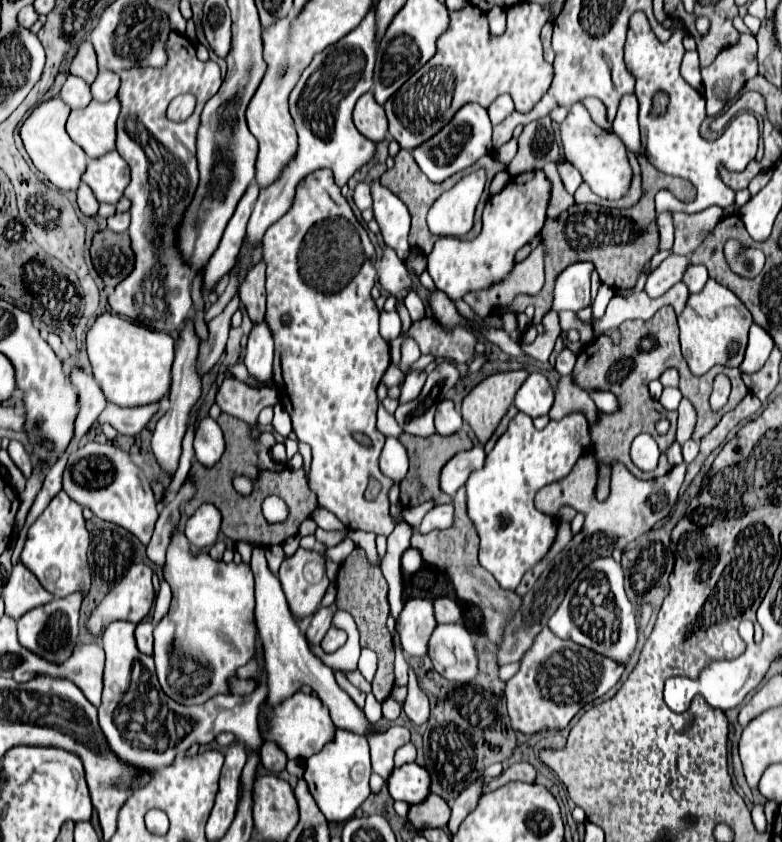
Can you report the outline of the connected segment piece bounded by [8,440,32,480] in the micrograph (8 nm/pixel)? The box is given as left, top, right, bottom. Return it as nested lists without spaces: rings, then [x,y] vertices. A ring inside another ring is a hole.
[[[12,440],[10,444],[8,444],[8,454],[10,454],[10,458],[12,458],[12,462],[20,468],[20,472],[24,474],[24,478],[28,480],[30,478],[30,470],[32,470],[32,456],[26,452],[26,448],[18,442],[18,440]]]

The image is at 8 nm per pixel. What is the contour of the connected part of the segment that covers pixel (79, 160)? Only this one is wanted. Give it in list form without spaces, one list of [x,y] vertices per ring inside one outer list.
[[[46,98],[34,106],[30,116],[20,124],[20,138],[22,144],[32,158],[34,166],[58,188],[62,190],[76,190],[82,182],[82,174],[86,170],[88,158],[80,146],[76,146],[70,136],[66,134],[66,118],[70,108],[62,104],[60,98]]]

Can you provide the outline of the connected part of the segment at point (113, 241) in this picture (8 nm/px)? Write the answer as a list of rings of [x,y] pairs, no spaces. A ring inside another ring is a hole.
[[[108,228],[102,232],[96,232],[92,238],[90,256],[108,292],[118,282],[122,282],[132,272],[132,266],[134,266],[134,254],[126,232],[116,234]]]

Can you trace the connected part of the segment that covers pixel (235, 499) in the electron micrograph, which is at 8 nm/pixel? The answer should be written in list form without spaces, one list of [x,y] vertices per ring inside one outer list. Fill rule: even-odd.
[[[220,414],[218,418],[218,424],[224,432],[224,440],[226,440],[226,452],[222,454],[222,458],[218,460],[218,464],[214,464],[212,468],[204,468],[202,464],[194,462],[192,468],[190,468],[190,474],[188,478],[194,480],[194,486],[196,486],[196,494],[192,496],[192,500],[186,504],[186,514],[192,516],[196,512],[196,508],[202,504],[202,502],[208,502],[208,504],[214,504],[220,514],[222,514],[222,524],[220,524],[220,530],[232,538],[234,542],[258,542],[262,546],[272,546],[272,544],[282,544],[286,538],[290,536],[296,536],[298,534],[298,528],[300,524],[312,516],[312,512],[318,508],[316,504],[316,498],[314,494],[308,490],[308,484],[306,484],[306,478],[304,478],[304,470],[290,470],[286,464],[278,464],[274,462],[268,452],[270,452],[270,446],[274,444],[274,436],[268,434],[268,432],[262,432],[260,434],[260,440],[252,440],[250,438],[250,428],[234,418],[234,416],[228,416],[228,414]],[[240,474],[246,474],[252,478],[254,482],[254,492],[250,498],[244,498],[240,496],[234,486],[232,486],[232,478],[234,476],[240,476]],[[270,494],[276,494],[280,498],[286,500],[286,504],[290,506],[290,516],[286,522],[282,524],[268,524],[262,516],[262,510],[260,510],[260,504],[266,496]]]

